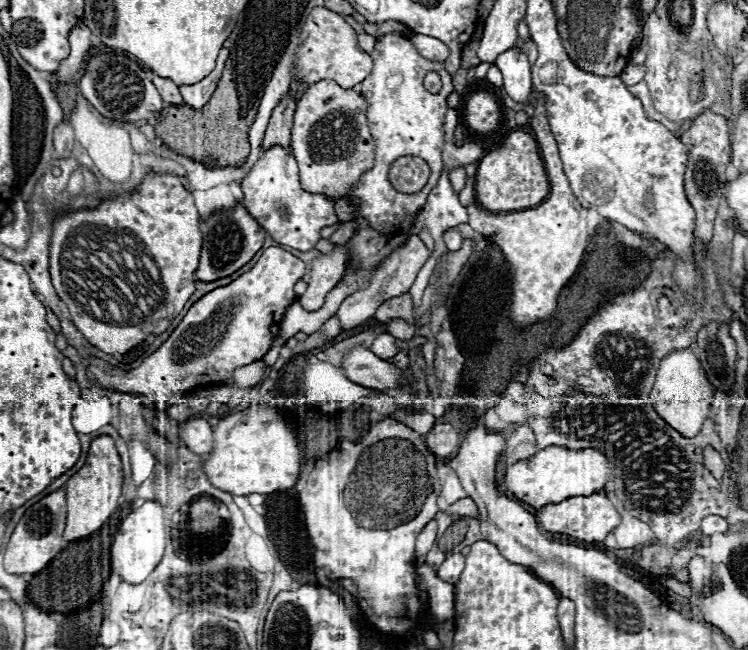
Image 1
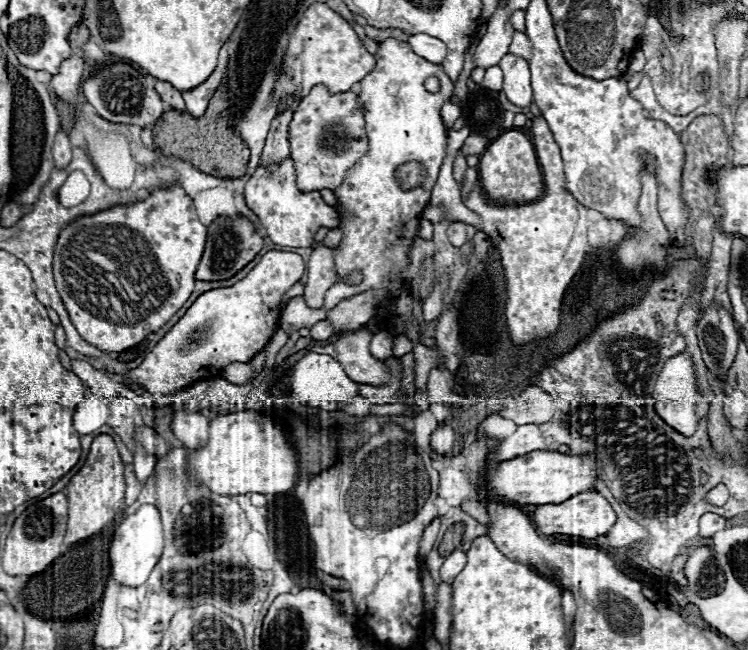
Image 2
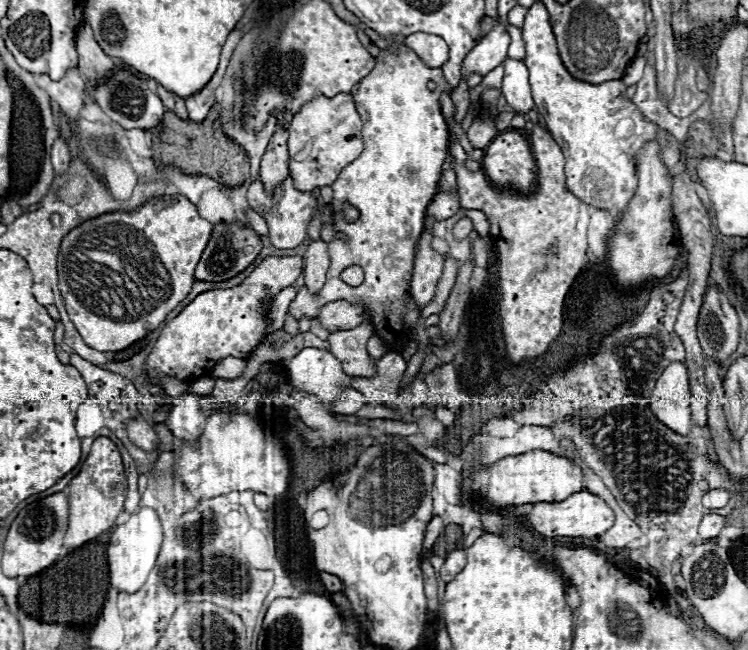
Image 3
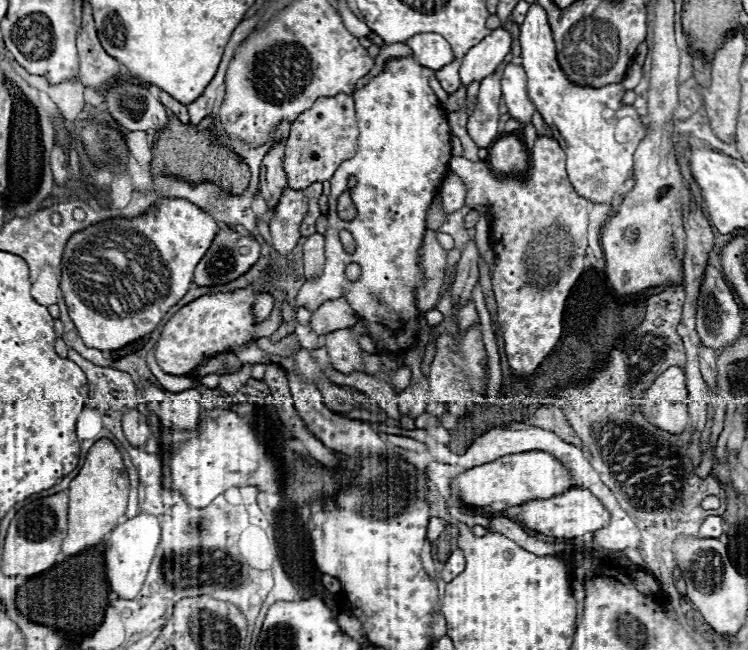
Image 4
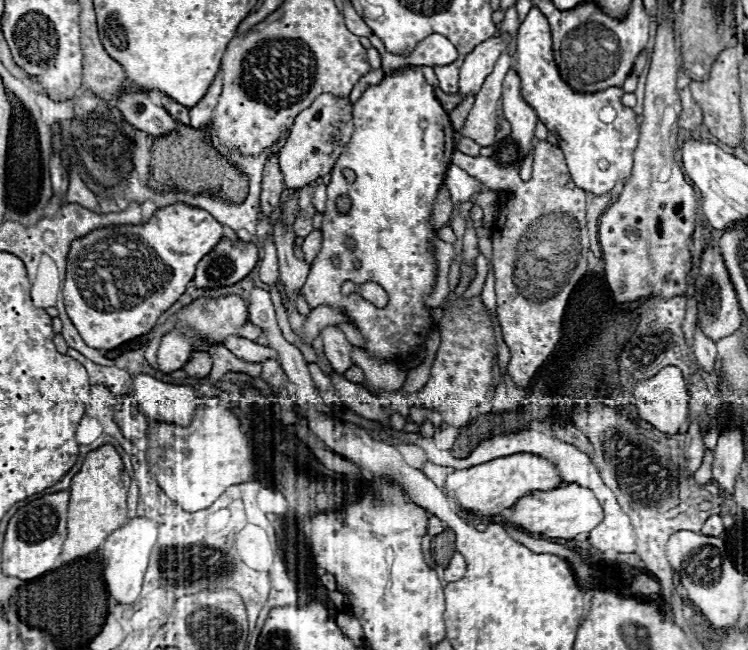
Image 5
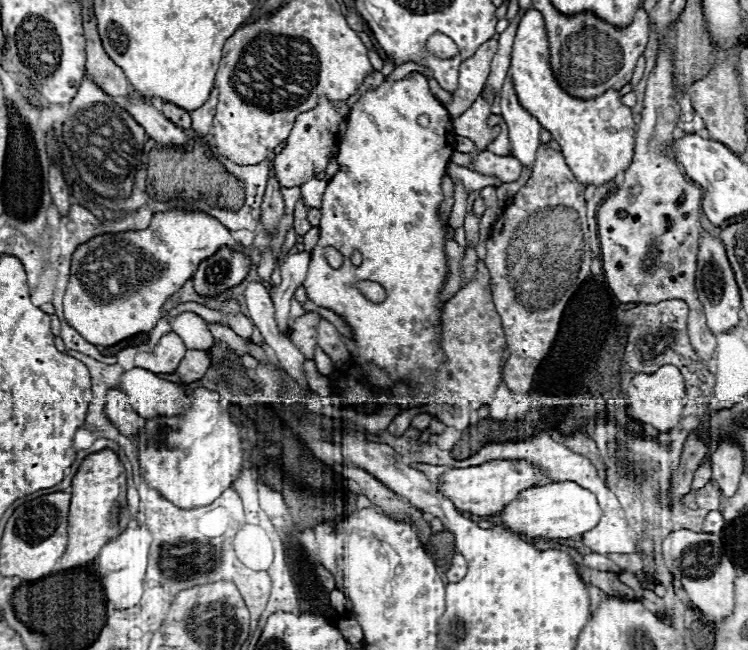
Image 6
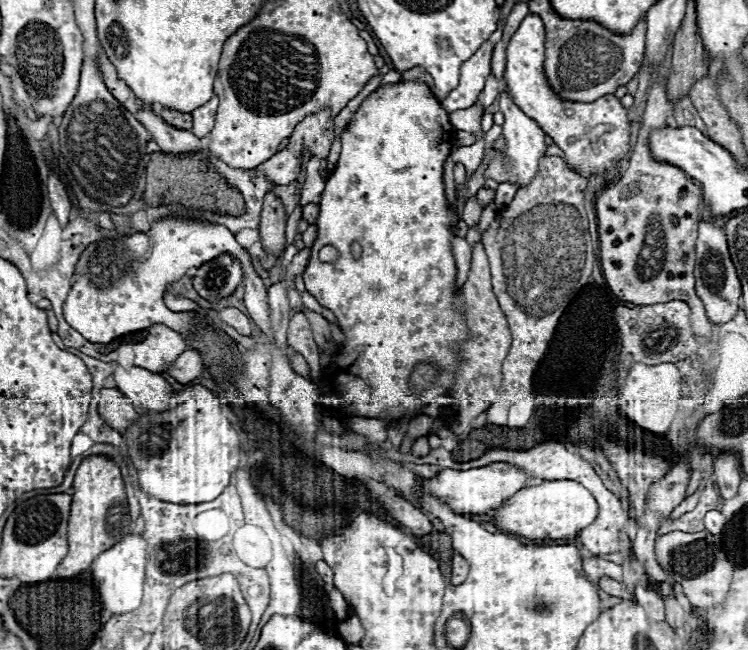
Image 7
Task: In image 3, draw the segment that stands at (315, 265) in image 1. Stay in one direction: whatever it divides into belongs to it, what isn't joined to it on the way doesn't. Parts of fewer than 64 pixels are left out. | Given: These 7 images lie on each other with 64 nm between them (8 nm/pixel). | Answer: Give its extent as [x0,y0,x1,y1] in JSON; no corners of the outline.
[304,242,330,294]

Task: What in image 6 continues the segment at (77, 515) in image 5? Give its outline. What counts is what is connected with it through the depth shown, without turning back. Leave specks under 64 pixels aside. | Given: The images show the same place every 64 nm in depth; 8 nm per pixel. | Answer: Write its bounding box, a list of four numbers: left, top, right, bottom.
[60,448,130,570]

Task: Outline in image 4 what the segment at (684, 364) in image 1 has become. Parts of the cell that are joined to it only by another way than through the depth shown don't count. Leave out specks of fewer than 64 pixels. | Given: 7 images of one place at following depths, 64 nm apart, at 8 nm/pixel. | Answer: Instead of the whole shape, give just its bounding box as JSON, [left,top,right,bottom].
[638,366,688,434]

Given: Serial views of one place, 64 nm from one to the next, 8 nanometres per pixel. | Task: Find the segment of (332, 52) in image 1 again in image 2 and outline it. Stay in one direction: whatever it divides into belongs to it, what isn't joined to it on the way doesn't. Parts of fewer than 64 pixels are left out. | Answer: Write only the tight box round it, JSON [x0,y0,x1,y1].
[278,2,374,100]

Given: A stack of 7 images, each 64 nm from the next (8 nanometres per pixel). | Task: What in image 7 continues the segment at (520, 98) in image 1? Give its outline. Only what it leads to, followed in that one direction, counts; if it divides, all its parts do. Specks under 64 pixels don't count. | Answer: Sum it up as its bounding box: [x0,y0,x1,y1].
[484,90,546,186]

